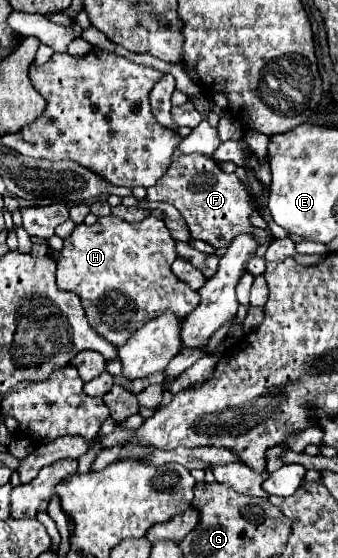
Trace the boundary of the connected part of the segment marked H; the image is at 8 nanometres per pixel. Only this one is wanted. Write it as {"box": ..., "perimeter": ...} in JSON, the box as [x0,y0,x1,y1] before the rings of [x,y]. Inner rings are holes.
{"box":[56,216,200,346],"perimeter":[[[106,216],[106,218],[98,218],[98,222],[92,226],[86,224],[76,226],[74,232],[64,240],[64,248],[58,256],[56,284],[60,290],[70,290],[80,296],[90,326],[104,340],[108,340],[114,346],[122,346],[128,340],[128,338],[120,338],[122,332],[134,334],[144,322],[164,312],[172,312],[178,320],[184,320],[184,316],[188,316],[188,312],[192,312],[192,308],[200,304],[200,294],[182,280],[178,280],[170,270],[176,258],[178,258],[176,240],[170,236],[170,232],[166,230],[160,218],[148,216],[138,224],[130,224],[122,218]]]}

